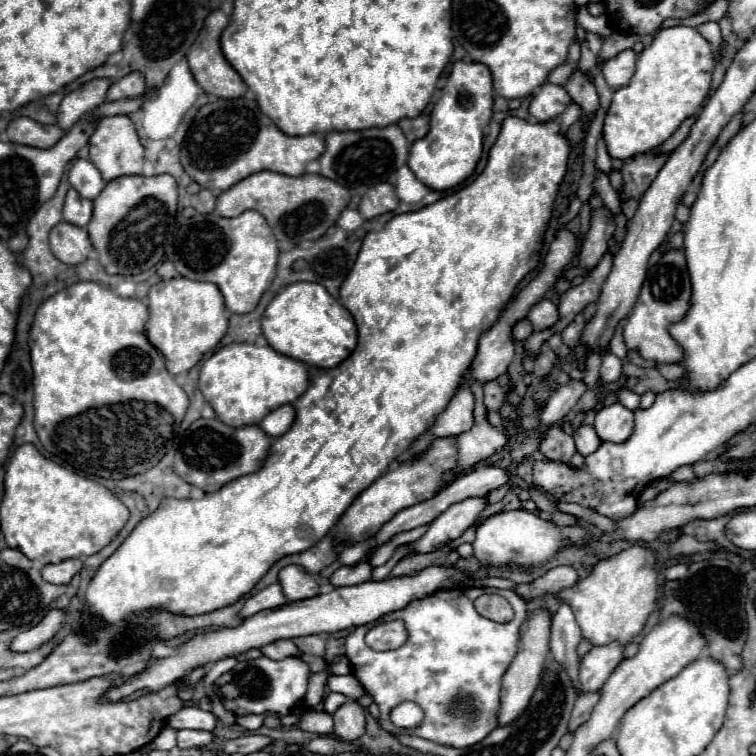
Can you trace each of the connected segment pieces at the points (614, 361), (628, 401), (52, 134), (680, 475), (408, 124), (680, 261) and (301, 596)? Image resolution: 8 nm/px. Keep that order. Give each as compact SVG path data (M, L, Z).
M606 352L602 358L602 368L600 368L600 378L608 384L618 382L622 378L622 360L614 356L612 352Z
M620 390L620 402L626 408L634 410L634 406L640 406L640 396L636 392L632 392L632 390Z
M18 116L8 124L6 136L14 144L26 144L34 148L52 148L64 136L64 132L58 126L44 126L32 118Z
M682 466L682 468L674 470L672 474L668 474L666 478L668 478L668 480L684 480L684 482L692 482L696 476L694 476L694 472L692 472L690 466Z
M420 114L420 116L416 116L416 118L400 120L398 126L400 126L402 132L406 134L408 142L414 142L414 140L426 136L426 132L428 132L428 116L426 116L426 114Z
M668 250L660 262L652 268L648 268L644 286L638 294L638 300L628 316L628 322L624 326L624 340L630 350L638 350L642 358L652 360L656 364L678 364L684 358L682 346L670 336L668 326L674 322L680 322L688 308L690 308L690 296L692 296L692 284L686 268L686 258L682 250Z
M286 566L278 574L282 590L288 600L306 600L320 594L320 586L312 574L308 574L304 568L298 566Z

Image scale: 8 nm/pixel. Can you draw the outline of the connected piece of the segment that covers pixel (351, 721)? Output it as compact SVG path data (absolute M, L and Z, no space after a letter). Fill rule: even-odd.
M346 702L334 712L334 736L340 742L354 742L364 734L364 710L356 702Z

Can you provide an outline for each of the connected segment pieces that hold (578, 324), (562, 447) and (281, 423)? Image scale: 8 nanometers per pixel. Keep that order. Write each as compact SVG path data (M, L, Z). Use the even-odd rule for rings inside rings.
M578 314L564 330L562 330L562 340L568 348L574 348L582 336L582 330L584 330L584 316Z
M558 424L548 430L548 436L540 444L540 452L546 460L570 460L576 452L572 436L568 436Z
M286 404L282 408L276 408L268 416L264 416L262 422L260 422L260 428L270 438L278 438L278 436L282 436L290 428L292 422L294 422L294 408L290 404Z

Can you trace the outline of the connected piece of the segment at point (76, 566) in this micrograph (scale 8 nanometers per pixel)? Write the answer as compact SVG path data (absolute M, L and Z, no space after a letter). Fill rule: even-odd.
M62 560L58 564L46 564L42 568L42 578L52 584L68 584L74 574L78 574L82 568L82 560Z

